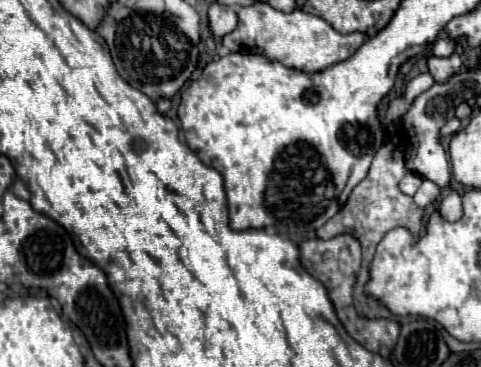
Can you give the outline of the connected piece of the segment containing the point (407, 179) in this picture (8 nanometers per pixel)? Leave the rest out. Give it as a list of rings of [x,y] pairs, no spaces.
[[[407,172],[407,174],[403,176],[401,184],[399,184],[399,190],[401,190],[403,194],[407,194],[407,196],[413,196],[413,194],[417,192],[417,188],[421,186],[421,182],[423,182],[421,176],[417,176],[417,174],[413,174],[413,172]]]

